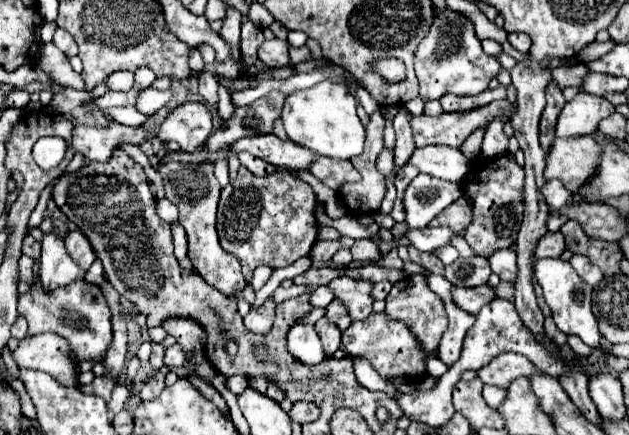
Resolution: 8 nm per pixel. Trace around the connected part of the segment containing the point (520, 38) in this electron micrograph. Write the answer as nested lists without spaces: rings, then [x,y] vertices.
[[[508,33],[508,41],[512,43],[514,49],[518,49],[522,53],[529,52],[532,45],[530,37],[524,33]]]

